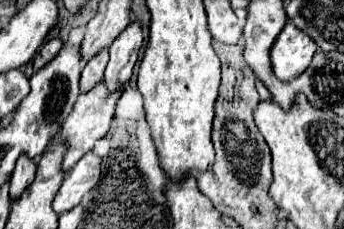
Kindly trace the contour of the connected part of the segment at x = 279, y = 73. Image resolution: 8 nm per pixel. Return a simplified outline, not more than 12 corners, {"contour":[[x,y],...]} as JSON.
{"contour":[[288,21],[270,49],[284,83],[306,71],[318,45]]}

